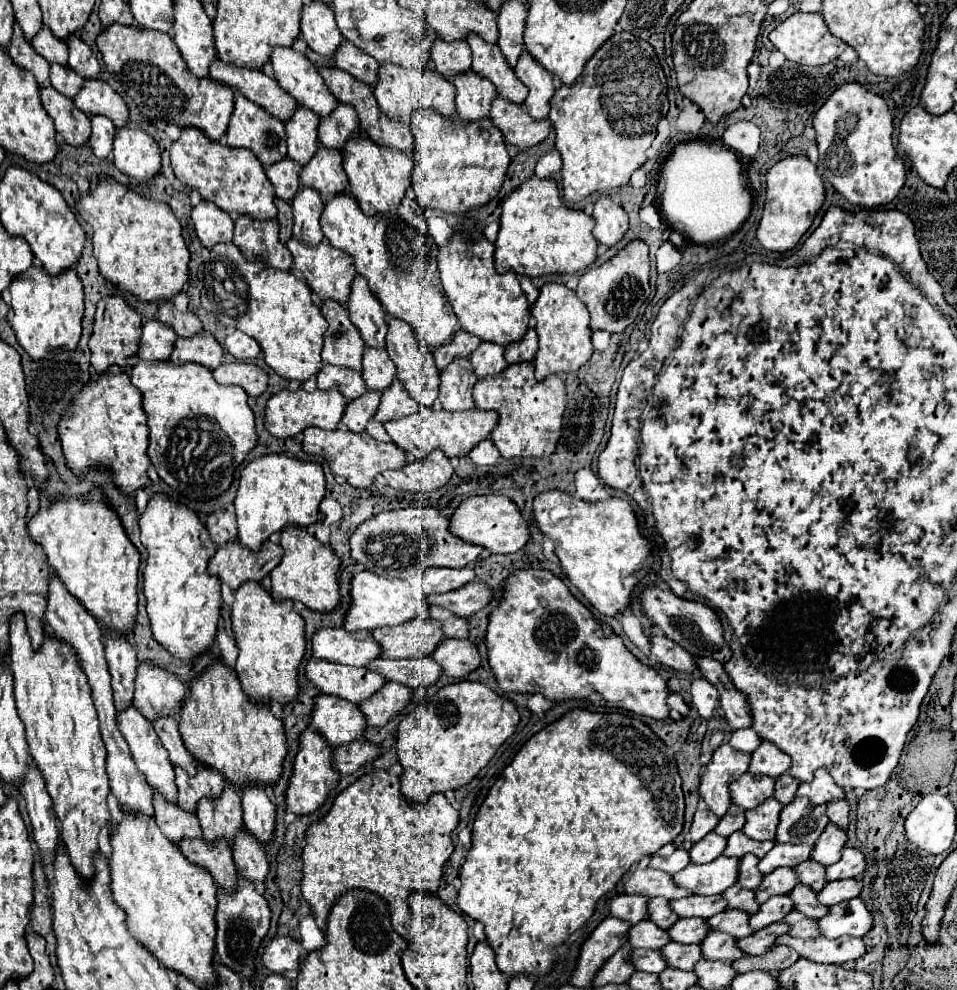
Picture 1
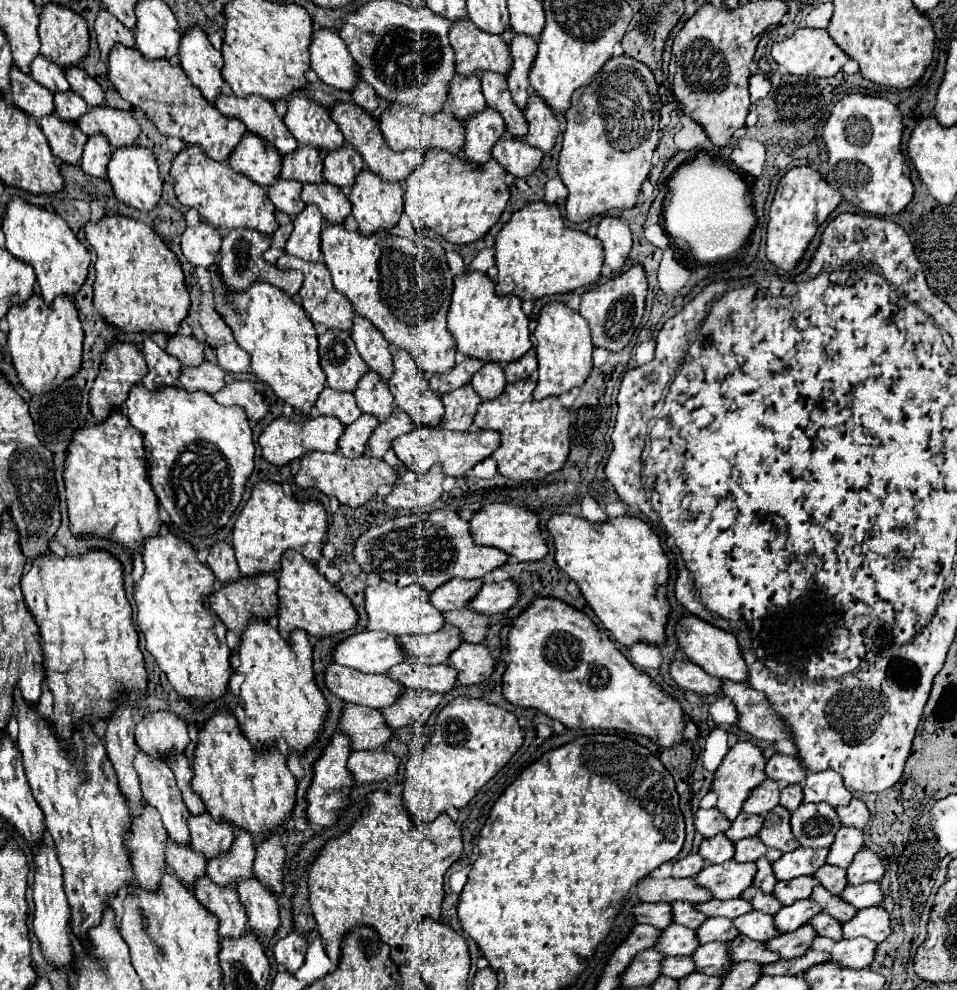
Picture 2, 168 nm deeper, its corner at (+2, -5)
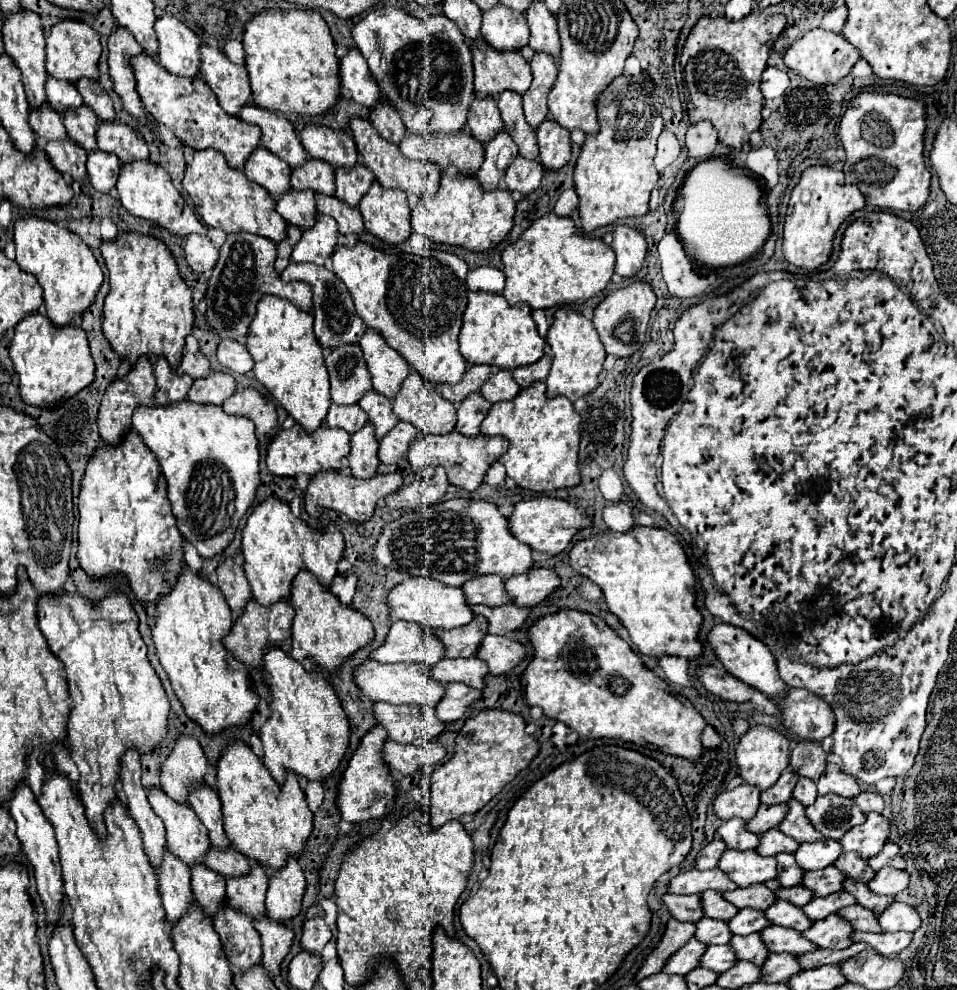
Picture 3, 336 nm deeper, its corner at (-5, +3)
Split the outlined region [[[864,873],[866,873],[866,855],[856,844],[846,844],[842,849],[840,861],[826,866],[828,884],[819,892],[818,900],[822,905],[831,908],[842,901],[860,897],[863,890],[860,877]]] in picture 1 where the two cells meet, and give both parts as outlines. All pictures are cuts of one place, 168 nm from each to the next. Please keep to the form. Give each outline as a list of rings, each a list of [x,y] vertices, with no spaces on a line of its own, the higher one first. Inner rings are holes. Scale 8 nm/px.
[[[846,844],[842,849],[840,861],[826,866],[827,882],[860,878],[864,873],[866,873],[866,855],[856,844]]]
[[[860,878],[841,879],[838,881],[830,881],[818,894],[818,900],[822,905],[831,908],[835,904],[842,903],[860,897],[863,890],[863,883]]]

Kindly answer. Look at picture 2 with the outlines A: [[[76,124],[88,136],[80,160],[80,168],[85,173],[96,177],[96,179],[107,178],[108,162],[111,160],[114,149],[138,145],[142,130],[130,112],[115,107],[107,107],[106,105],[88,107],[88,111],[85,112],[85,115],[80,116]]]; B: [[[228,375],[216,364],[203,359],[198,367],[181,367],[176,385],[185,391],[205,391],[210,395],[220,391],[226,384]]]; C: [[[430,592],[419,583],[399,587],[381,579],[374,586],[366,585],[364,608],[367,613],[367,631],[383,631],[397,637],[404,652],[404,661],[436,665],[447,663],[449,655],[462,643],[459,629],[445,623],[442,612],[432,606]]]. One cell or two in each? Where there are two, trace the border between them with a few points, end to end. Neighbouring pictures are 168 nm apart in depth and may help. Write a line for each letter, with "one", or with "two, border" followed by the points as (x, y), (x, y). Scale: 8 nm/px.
A: two, border (88, 137), (100, 131), (108, 139), (108, 143), (113, 149)
B: one
C: two, border (446, 623), (439, 630), (431, 633), (403, 634), (397, 637)

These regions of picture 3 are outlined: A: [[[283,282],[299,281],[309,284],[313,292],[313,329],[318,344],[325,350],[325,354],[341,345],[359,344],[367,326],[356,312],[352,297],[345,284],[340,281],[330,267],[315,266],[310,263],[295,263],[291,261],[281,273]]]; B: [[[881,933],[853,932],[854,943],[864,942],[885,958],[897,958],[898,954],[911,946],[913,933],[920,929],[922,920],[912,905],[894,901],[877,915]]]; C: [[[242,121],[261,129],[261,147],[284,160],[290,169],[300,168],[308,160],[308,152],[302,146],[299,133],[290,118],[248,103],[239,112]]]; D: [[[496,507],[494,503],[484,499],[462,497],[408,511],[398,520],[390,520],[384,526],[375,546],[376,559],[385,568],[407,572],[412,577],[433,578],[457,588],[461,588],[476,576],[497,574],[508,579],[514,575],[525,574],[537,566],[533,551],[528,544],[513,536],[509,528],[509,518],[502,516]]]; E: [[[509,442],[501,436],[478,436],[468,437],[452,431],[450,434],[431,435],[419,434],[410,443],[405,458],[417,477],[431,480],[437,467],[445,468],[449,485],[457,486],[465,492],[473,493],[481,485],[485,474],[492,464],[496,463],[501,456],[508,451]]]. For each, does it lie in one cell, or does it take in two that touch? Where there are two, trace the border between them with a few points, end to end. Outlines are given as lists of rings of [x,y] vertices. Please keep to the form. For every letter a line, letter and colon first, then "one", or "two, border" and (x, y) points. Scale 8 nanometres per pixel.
A: one
B: two, border (882, 931), (905, 930), (912, 933)
C: one
D: one
E: one

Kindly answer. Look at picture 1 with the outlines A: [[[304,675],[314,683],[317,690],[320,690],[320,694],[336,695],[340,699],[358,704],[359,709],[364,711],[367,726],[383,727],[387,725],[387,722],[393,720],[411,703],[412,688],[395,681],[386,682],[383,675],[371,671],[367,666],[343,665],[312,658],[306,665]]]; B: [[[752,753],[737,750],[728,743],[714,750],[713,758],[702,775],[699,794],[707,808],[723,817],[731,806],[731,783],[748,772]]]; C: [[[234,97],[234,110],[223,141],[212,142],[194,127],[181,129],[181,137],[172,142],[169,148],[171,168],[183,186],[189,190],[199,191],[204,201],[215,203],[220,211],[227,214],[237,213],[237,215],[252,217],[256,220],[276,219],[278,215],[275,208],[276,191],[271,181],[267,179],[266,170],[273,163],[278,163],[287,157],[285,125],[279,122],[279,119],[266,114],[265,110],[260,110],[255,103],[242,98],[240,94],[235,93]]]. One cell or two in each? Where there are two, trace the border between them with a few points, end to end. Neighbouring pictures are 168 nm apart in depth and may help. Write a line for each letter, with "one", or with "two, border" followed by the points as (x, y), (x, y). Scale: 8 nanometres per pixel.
A: two, border (385, 681), (374, 695), (358, 704)
B: one
C: two, border (222, 142), (236, 149), (240, 147), (249, 149), (265, 170)

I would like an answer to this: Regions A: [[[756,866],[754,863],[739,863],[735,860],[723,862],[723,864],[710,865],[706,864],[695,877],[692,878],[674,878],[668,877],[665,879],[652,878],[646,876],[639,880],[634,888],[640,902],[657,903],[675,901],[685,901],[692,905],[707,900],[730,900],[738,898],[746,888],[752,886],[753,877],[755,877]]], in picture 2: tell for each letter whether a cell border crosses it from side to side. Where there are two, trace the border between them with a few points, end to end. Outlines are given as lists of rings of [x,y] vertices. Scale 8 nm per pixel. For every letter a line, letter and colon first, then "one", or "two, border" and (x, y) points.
A: two, border (692, 878), (697, 884), (704, 887), (711, 894), (712, 898)

